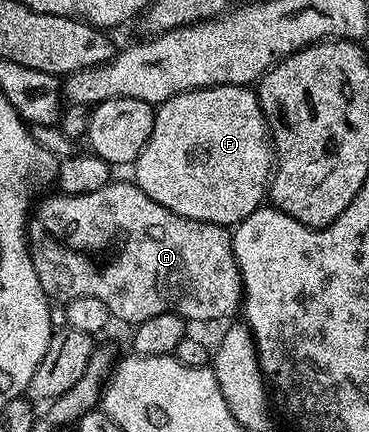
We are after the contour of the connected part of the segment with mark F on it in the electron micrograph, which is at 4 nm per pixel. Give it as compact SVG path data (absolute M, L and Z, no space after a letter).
M217 85L169 97L155 107L153 133L135 158L133 170L133 181L144 193L181 217L226 228L249 217L264 206L273 178L273 144L258 94L250 86Z

